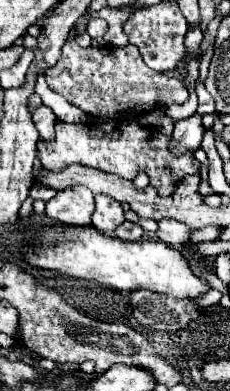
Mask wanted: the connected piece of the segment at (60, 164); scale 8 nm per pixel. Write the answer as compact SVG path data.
M57 122L55 128L55 142L45 144L39 140L37 152L43 168L47 170L61 170L71 164L81 164L89 168L97 168L101 172L109 172L115 176L121 176L125 180L135 180L139 172L145 172L151 180L151 186L157 188L161 196L173 194L177 184L191 174L199 174L201 164L193 158L191 152L185 152L181 156L175 156L169 148L171 136L163 134L159 128L143 128L137 122L125 122L119 124L117 130L111 134L105 134L103 130L91 126L91 124L65 124Z

